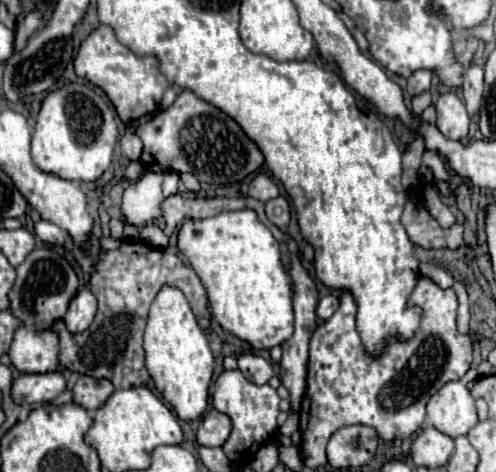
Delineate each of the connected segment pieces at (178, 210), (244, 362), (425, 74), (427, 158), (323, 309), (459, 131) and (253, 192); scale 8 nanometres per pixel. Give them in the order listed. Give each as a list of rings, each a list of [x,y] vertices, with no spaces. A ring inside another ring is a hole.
[[[180,194],[168,196],[162,204],[162,216],[164,216],[164,222],[166,222],[164,234],[172,236],[178,222],[182,222],[186,218],[186,200]]]
[[[242,354],[238,358],[238,366],[240,372],[244,372],[244,376],[254,384],[268,384],[268,380],[274,376],[272,364],[256,354]]]
[[[416,70],[408,82],[406,82],[406,92],[408,96],[420,96],[422,92],[428,92],[430,90],[430,80],[432,80],[432,72],[428,70]]]
[[[426,150],[424,156],[422,156],[422,166],[430,168],[436,180],[444,180],[444,182],[450,180],[448,164],[446,164],[446,160],[444,160],[438,152],[434,152],[434,150]]]
[[[326,296],[326,298],[322,298],[322,300],[318,302],[316,316],[318,316],[320,320],[328,320],[328,318],[334,314],[336,308],[338,308],[338,298],[334,298],[334,296]]]
[[[444,92],[436,100],[436,128],[450,140],[462,140],[468,136],[470,118],[464,102],[454,92]]]
[[[258,174],[252,182],[250,182],[250,192],[248,192],[254,200],[260,202],[268,202],[272,198],[278,196],[278,186],[264,174]]]

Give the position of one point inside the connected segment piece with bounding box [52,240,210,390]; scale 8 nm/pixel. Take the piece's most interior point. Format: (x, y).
(126, 280)

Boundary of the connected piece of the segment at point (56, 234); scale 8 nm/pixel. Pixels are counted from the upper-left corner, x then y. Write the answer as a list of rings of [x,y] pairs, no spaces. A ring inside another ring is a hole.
[[[46,220],[36,222],[34,230],[36,230],[36,236],[38,236],[42,242],[48,242],[48,244],[58,244],[58,246],[62,246],[64,240],[66,240],[66,232],[64,232],[60,226],[56,226],[56,224],[52,224],[52,222],[46,222]]]

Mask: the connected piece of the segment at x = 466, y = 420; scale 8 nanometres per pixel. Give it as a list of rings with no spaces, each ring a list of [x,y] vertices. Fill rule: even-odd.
[[[462,380],[444,384],[426,406],[426,424],[450,438],[466,436],[476,424],[476,406],[470,390]]]

